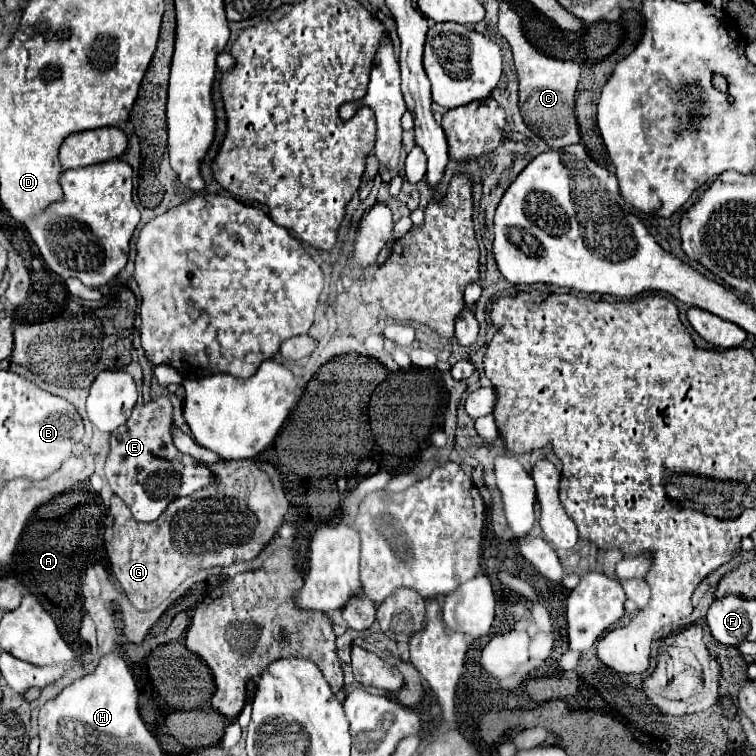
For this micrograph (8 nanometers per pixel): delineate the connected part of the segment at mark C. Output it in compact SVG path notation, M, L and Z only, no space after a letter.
M502 6L498 14L498 32L506 38L514 54L514 66L518 72L518 96L520 96L520 112L526 126L542 138L550 148L564 148L580 142L580 130L574 114L574 94L580 78L580 66L572 60L556 60L538 52L524 36L520 16Z

